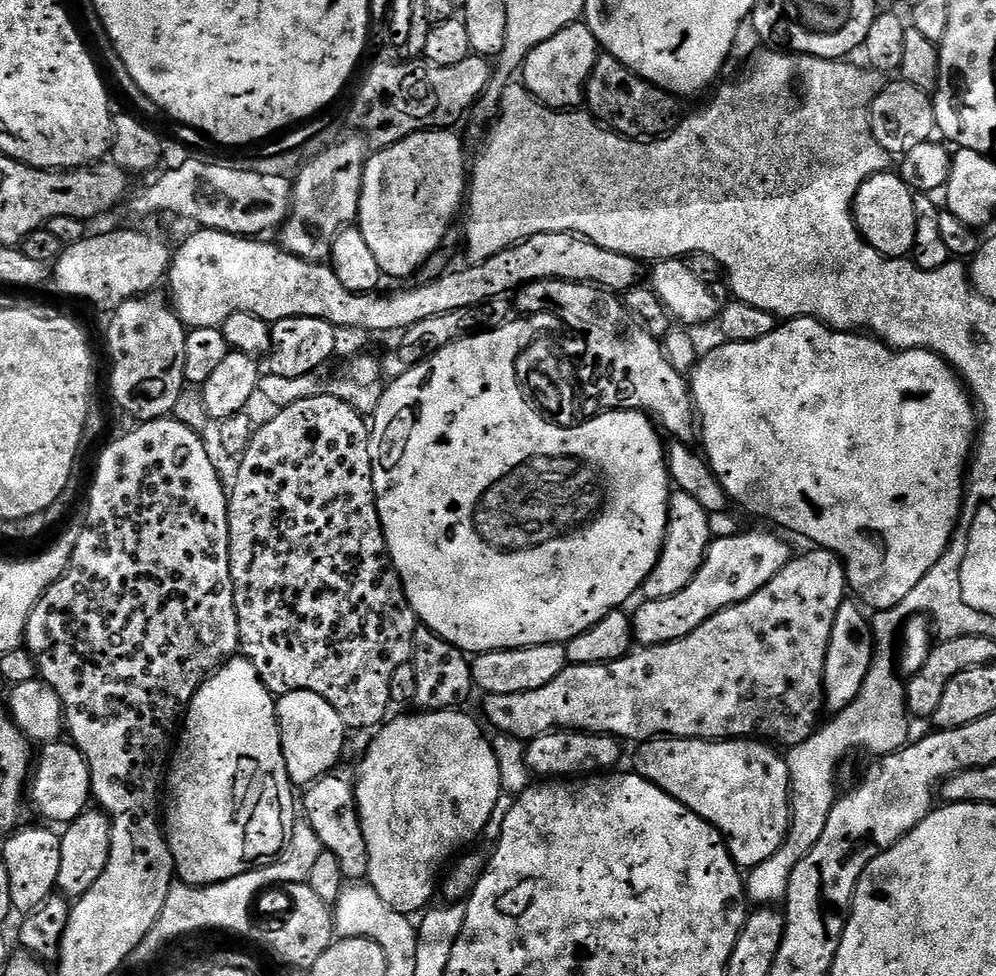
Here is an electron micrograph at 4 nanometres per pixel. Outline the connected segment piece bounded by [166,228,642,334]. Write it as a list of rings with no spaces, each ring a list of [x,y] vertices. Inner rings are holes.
[[[213,228],[192,230],[184,240],[184,245],[172,253],[172,265],[168,268],[166,288],[172,291],[170,303],[184,323],[185,329],[220,328],[230,318],[230,314],[254,314],[258,318],[275,322],[286,318],[322,318],[330,322],[337,330],[344,328],[361,328],[364,332],[396,332],[403,333],[405,328],[423,322],[426,318],[435,318],[438,314],[451,314],[453,310],[463,310],[466,306],[478,306],[487,300],[499,296],[508,296],[539,280],[569,280],[583,284],[597,284],[607,292],[623,294],[641,283],[641,261],[632,256],[618,254],[614,250],[600,248],[594,242],[577,236],[574,232],[543,232],[534,234],[534,238],[526,238],[512,248],[502,250],[481,264],[469,263],[468,268],[449,270],[437,280],[421,283],[421,288],[413,292],[388,292],[380,296],[379,291],[355,292],[346,290],[338,274],[334,274],[331,266],[315,260],[304,260],[287,252],[279,243],[267,244],[267,239],[250,236],[235,236],[219,232]]]

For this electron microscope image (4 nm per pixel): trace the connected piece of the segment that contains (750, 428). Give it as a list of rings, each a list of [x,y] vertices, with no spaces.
[[[805,316],[781,323],[775,331],[766,334],[766,338],[758,338],[758,342],[724,342],[721,345],[697,359],[690,373],[690,387],[698,417],[698,436],[702,444],[704,440],[703,455],[726,490],[729,501],[733,505],[741,504],[746,511],[764,520],[781,524],[796,536],[805,536],[812,543],[809,545],[835,552],[844,562],[848,588],[860,595],[861,605],[872,607],[872,610],[898,606],[898,602],[902,602],[902,598],[906,598],[906,594],[910,594],[910,590],[914,590],[942,558],[956,533],[960,511],[964,509],[966,469],[978,436],[978,408],[964,381],[943,358],[926,348],[897,350],[871,334],[837,332],[827,324]]]

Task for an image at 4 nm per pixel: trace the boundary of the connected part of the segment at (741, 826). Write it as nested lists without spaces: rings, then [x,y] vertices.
[[[657,738],[639,745],[635,775],[658,786],[719,830],[732,861],[747,870],[782,846],[792,821],[788,762],[775,747],[743,740]]]

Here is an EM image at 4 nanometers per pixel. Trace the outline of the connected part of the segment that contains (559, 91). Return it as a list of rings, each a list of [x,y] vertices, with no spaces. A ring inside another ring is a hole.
[[[577,22],[562,29],[554,38],[546,38],[524,60],[522,83],[539,104],[557,110],[576,110],[585,103],[588,80],[592,77],[594,66],[600,60],[600,43],[587,24]]]

